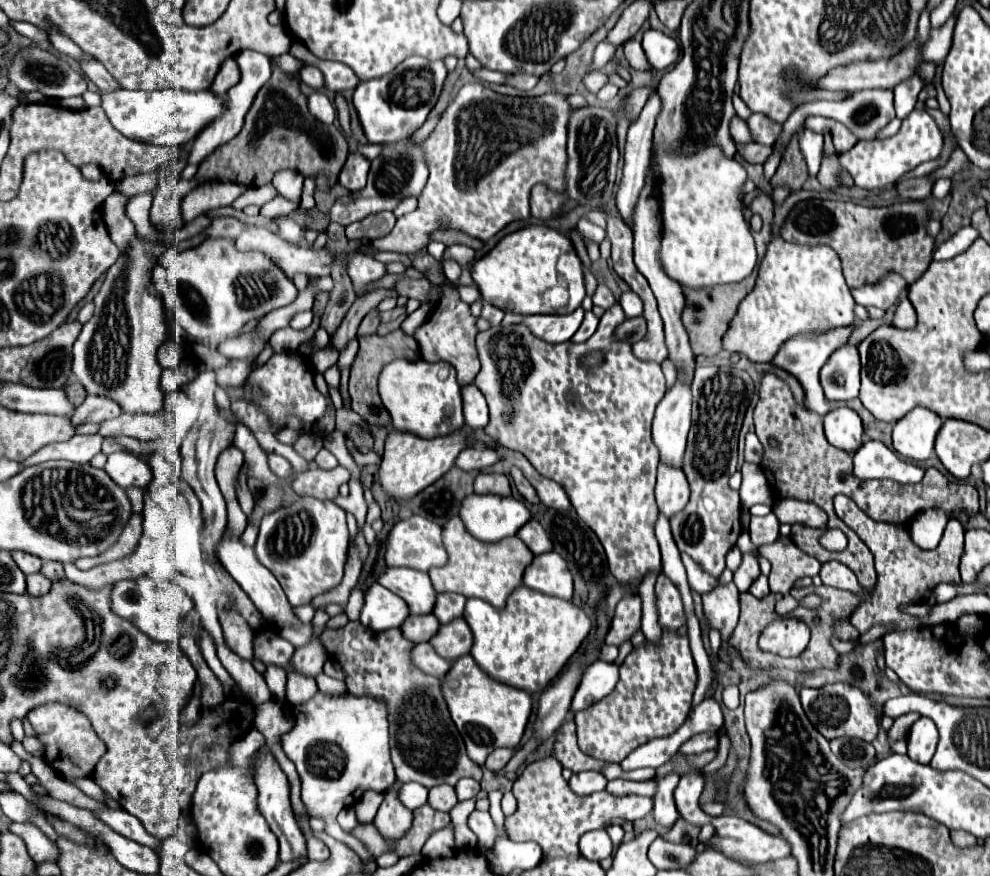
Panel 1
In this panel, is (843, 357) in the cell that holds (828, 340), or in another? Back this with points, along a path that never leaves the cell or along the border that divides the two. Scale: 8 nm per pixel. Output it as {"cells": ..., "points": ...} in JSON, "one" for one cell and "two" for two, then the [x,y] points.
{"cells":"two","points":[[831,403],[828,399],[825,399],[824,391],[821,389],[819,373],[822,366],[828,361],[828,358],[838,348],[847,345]]}

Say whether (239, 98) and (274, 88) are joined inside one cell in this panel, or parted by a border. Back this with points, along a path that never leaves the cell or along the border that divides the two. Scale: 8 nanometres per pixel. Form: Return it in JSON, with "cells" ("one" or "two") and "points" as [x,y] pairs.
{"cells":"two","points":[[218,149],[226,142],[232,141],[232,138],[235,138],[240,133],[246,114],[252,107],[260,88],[270,79],[271,61],[273,59]]}

